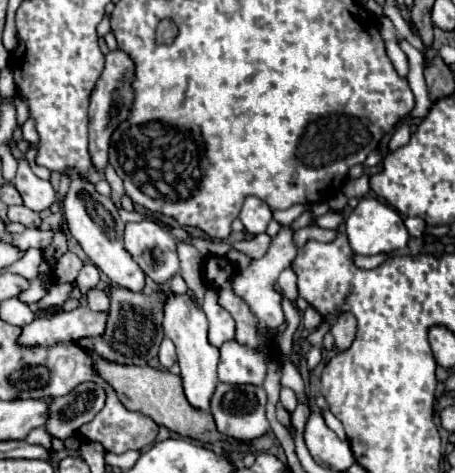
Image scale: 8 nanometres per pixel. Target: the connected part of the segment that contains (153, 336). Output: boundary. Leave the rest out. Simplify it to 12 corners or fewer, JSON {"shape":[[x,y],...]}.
{"shape":[[110,286],[94,356],[146,366],[160,348],[162,298]]}

